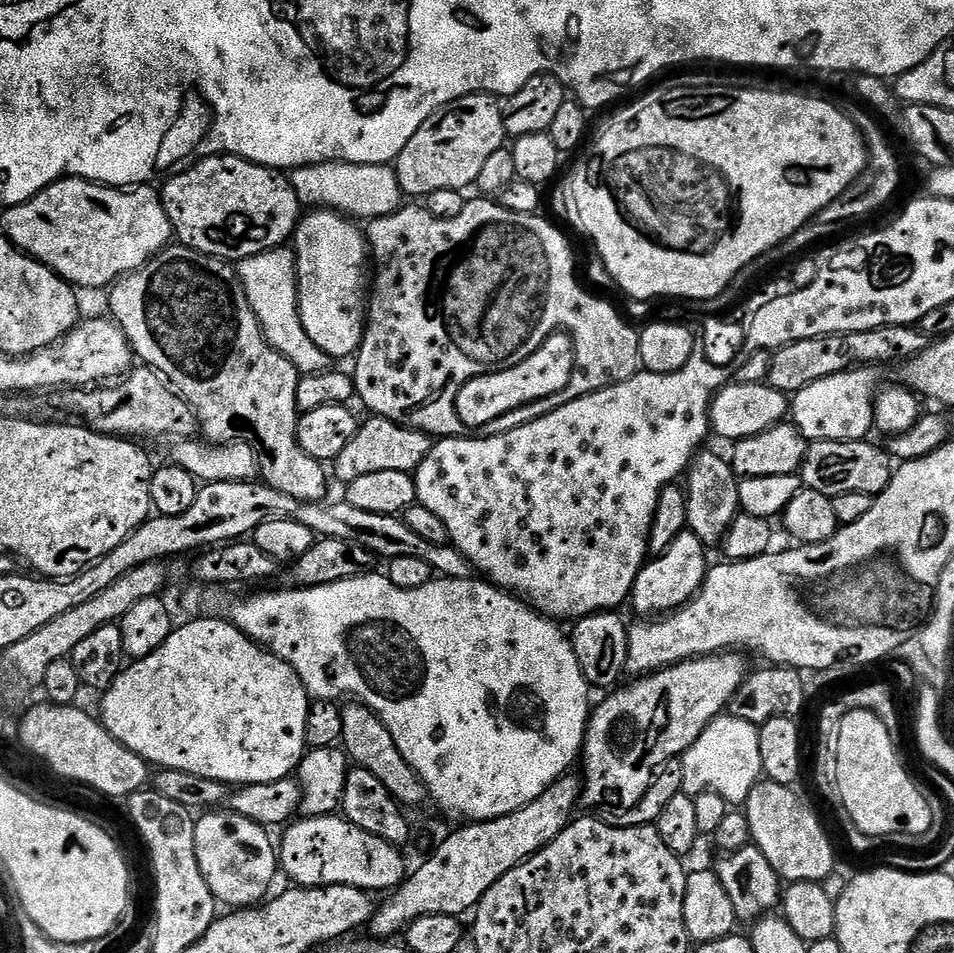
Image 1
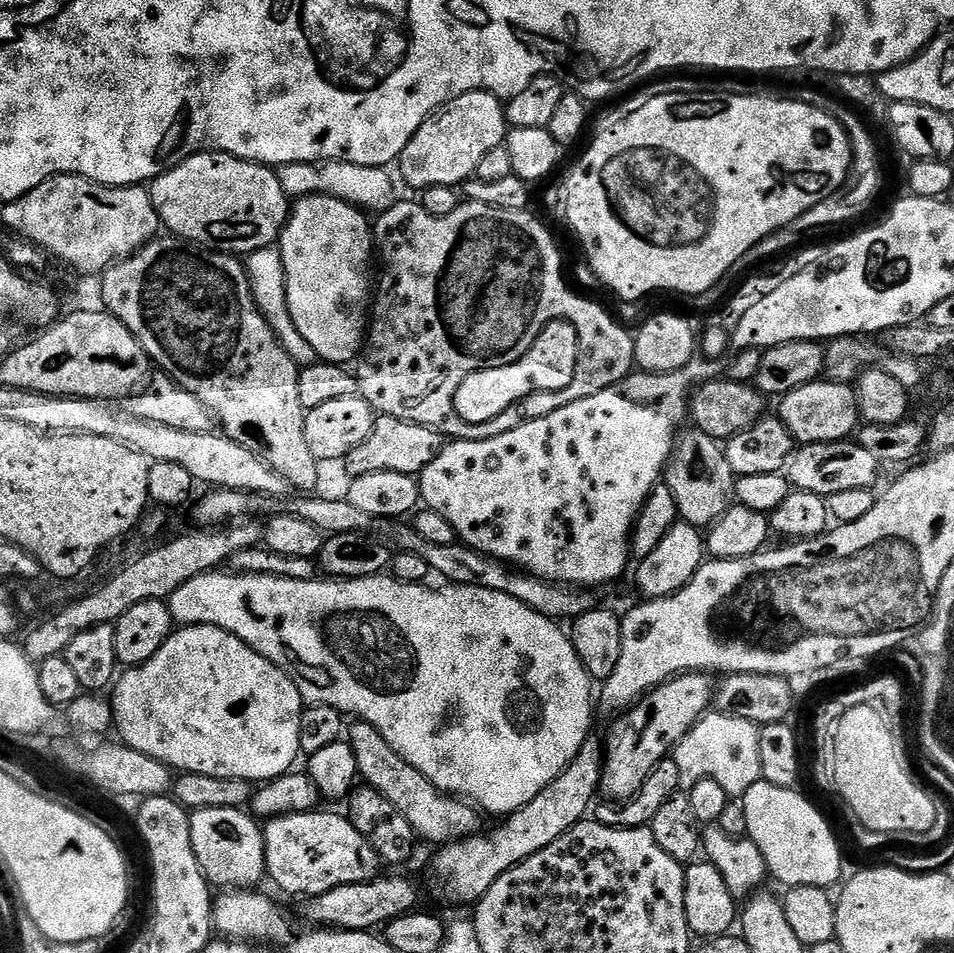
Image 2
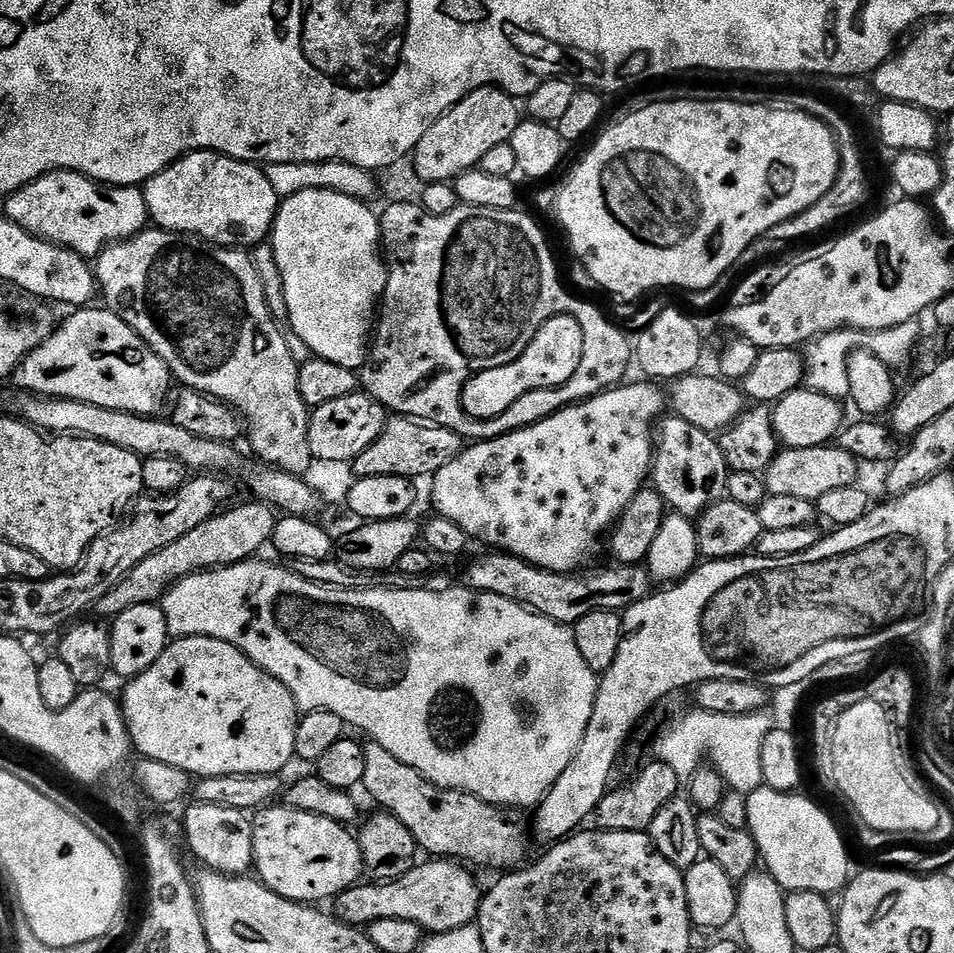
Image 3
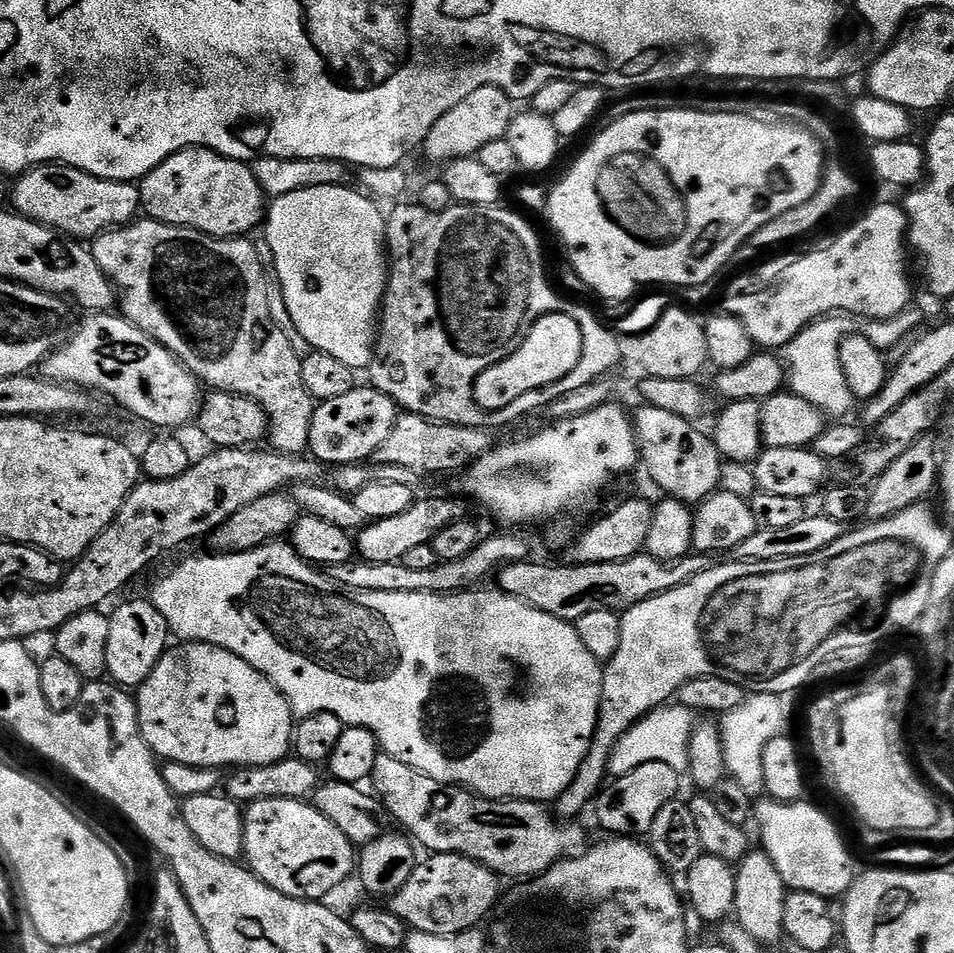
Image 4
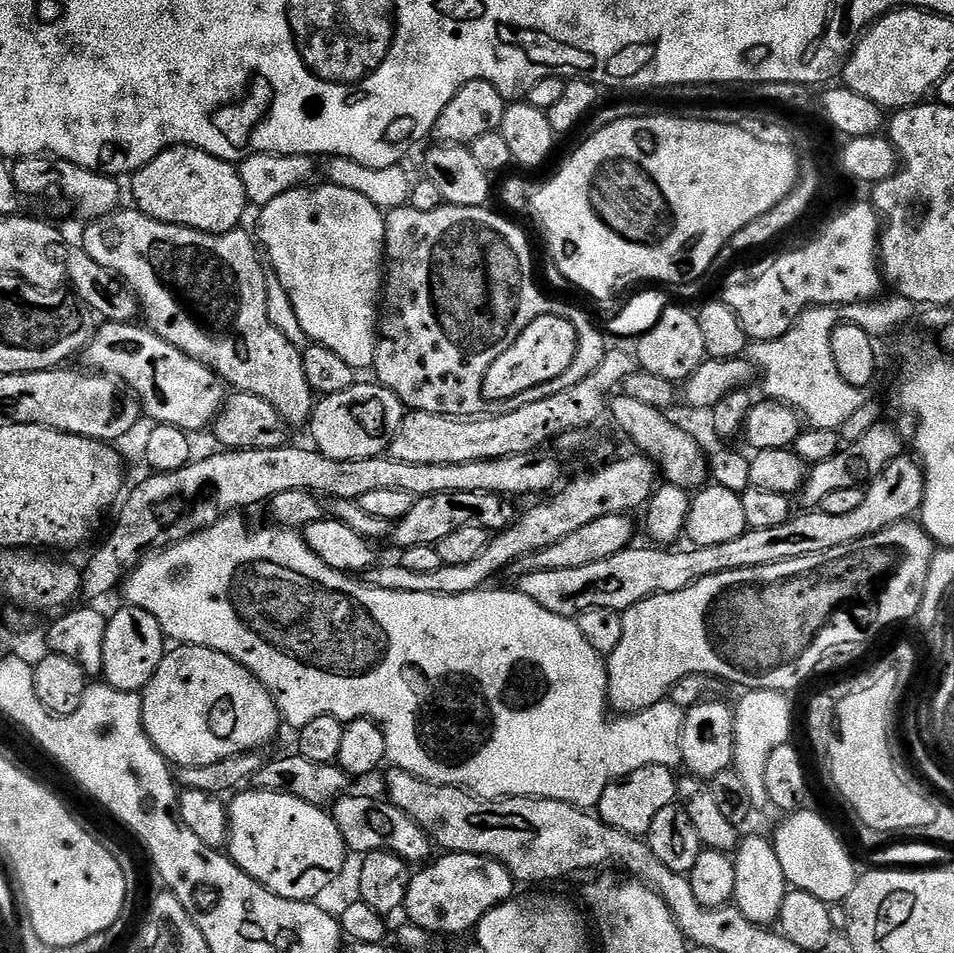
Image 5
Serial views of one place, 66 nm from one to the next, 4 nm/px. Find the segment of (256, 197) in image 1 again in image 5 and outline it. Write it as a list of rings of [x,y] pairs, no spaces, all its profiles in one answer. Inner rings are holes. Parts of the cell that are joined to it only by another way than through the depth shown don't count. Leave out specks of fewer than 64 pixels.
[[[177,146],[168,148],[158,158],[139,168],[131,177],[132,196],[136,199],[135,207],[142,214],[158,222],[177,224],[183,228],[197,228],[200,232],[209,232],[221,236],[224,232],[235,232],[244,220],[244,211],[248,208],[250,197],[246,186],[242,186],[239,167],[227,160],[219,160],[206,154],[201,148]]]

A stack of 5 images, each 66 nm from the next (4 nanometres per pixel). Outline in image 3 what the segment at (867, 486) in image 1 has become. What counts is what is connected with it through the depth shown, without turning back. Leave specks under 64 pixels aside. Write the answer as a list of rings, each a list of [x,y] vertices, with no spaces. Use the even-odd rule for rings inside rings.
[[[827,443],[809,448],[781,447],[762,475],[770,496],[790,494],[793,498],[806,498],[818,502],[822,494],[830,494],[830,490],[857,483],[861,479],[860,468],[861,461],[857,460],[854,454],[846,454],[846,450]]]

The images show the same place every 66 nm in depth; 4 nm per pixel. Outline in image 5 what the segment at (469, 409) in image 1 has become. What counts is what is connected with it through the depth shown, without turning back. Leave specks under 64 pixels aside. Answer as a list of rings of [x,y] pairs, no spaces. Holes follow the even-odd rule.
[[[559,313],[542,315],[487,370],[486,378],[483,379],[483,394],[489,401],[508,401],[565,373],[567,367],[573,364],[576,354],[577,331],[573,324]]]

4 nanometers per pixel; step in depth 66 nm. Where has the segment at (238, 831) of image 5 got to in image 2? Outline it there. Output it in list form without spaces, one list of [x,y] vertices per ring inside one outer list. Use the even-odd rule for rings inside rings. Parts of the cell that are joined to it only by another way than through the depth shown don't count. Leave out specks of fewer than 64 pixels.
[[[324,811],[278,816],[263,825],[267,879],[292,896],[321,896],[338,886],[361,884],[377,875],[377,854],[347,815]]]

